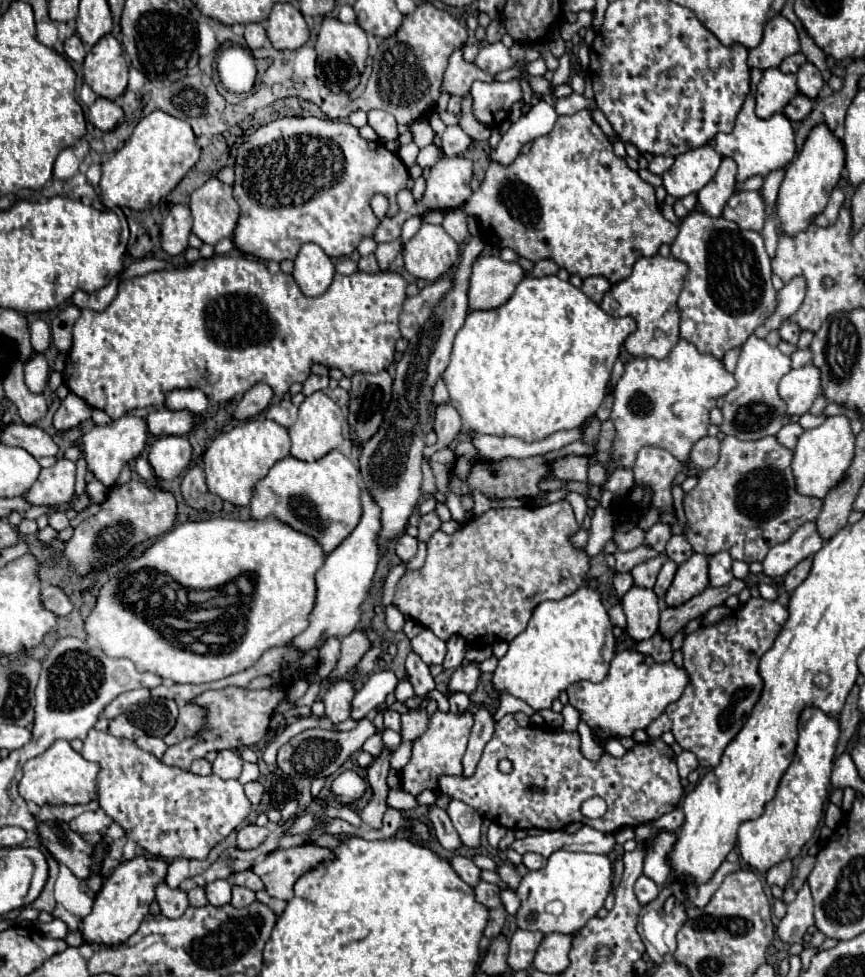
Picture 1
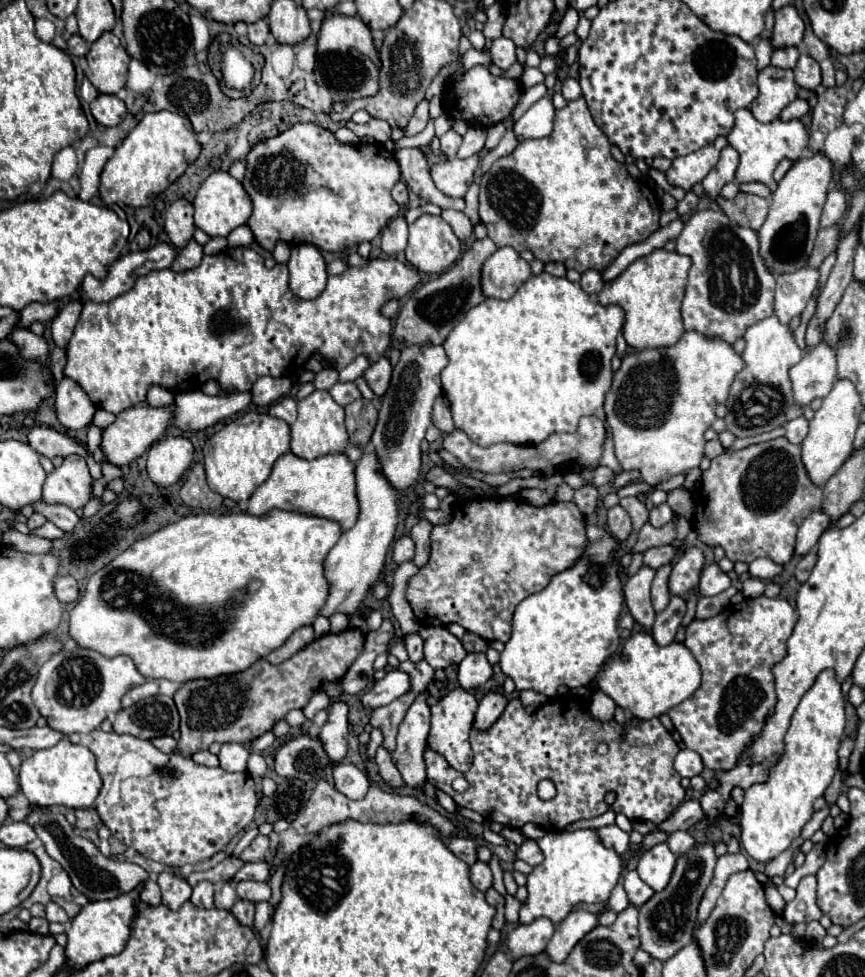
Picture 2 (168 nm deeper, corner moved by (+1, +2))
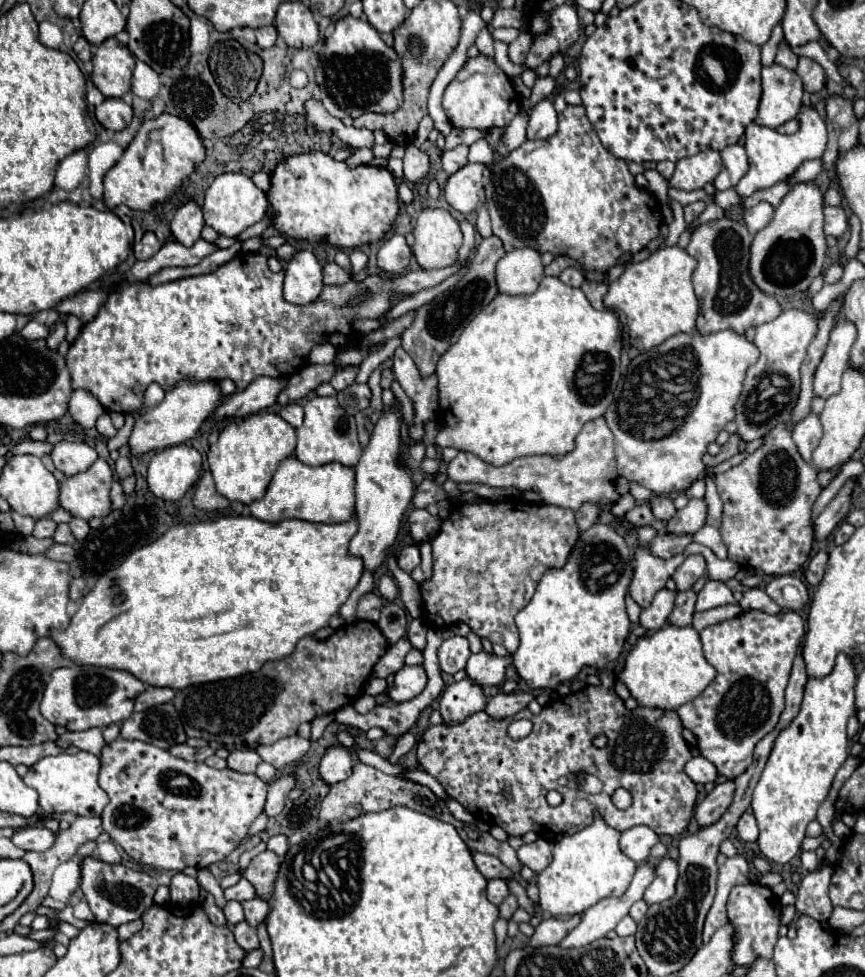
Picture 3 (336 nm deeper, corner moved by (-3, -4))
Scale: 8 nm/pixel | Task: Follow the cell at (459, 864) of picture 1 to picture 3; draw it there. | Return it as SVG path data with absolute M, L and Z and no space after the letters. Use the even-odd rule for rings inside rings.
M489 880L487 884L487 898L499 906L509 896L509 886L505 880Z

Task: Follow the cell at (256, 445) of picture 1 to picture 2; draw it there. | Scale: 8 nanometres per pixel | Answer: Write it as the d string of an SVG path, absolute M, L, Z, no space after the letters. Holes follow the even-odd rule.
M247 412L245 416L229 422L203 446L209 488L223 498L231 498L235 502L251 498L253 492L269 478L273 462L281 454L289 452L289 440L291 436L287 422L265 412Z

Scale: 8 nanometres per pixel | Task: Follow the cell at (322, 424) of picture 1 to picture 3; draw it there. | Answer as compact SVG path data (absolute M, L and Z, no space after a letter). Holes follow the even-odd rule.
M311 396L305 404L305 420L303 426L297 428L297 458L309 466L323 466L329 462L339 462L343 466L355 466L361 458L361 444L357 440L357 426L355 418L347 414L337 398L323 398Z

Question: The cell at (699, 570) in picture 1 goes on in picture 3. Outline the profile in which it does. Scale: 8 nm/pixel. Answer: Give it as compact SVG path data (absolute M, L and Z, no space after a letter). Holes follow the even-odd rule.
M691 554L685 558L685 562L675 570L673 580L677 584L677 590L689 590L693 584L705 574L705 558L701 554Z

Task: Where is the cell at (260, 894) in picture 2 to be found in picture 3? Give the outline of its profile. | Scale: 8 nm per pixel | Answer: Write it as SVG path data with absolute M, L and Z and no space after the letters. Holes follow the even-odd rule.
M253 898L253 900L247 900L243 902L243 910L245 910L245 922L251 926L251 928L257 928L269 914L269 904L261 898Z

